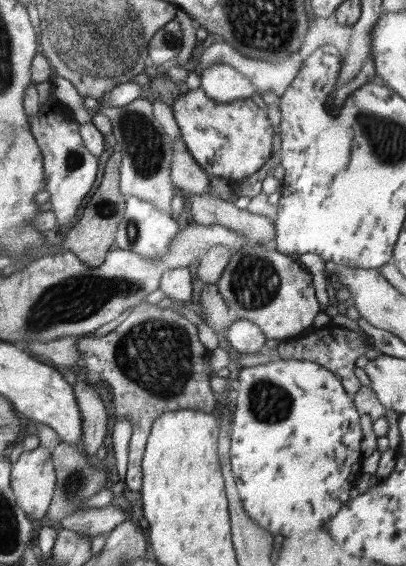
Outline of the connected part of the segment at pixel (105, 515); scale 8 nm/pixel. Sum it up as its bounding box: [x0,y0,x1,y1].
[60,504,127,538]

